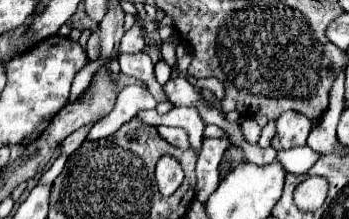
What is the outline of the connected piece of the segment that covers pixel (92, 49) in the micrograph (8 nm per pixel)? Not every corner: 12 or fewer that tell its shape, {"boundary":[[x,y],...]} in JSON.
{"boundary":[[100,29],[92,31],[86,53],[90,59],[98,59]]}

